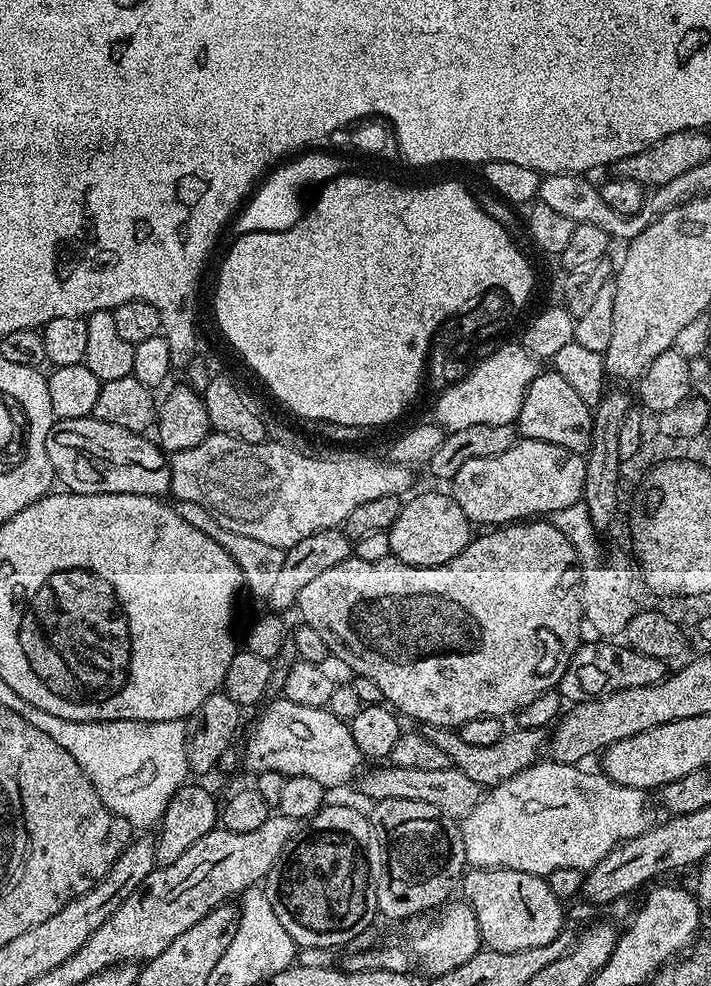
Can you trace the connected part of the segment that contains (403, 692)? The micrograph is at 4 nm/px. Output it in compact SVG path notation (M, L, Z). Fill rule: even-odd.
M529 518L515 524L496 526L485 532L488 532L485 536L477 535L469 540L468 545L457 556L450 558L450 562L442 566L419 568L402 564L395 558L378 562L362 562L349 558L338 566L330 566L330 570L318 574L318 578L313 578L308 585L302 586L295 603L295 607L300 608L299 619L322 636L329 653L333 657L337 656L349 668L349 673L362 678L371 678L377 684L378 690L382 690L385 701L401 717L409 716L410 719L417 720L420 723L417 725L456 730L460 725L470 722L472 718L511 717L519 712L522 706L534 702L538 694L551 692L559 685L562 674L566 674L570 658L582 643L580 598L574 594L581 581L581 573L578 571L574 546L566 538L566 534L556 529L547 519Z

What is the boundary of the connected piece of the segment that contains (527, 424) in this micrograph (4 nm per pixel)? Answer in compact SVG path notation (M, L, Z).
M551 370L537 371L526 390L520 407L518 432L523 439L550 442L571 452L587 453L592 437L593 409L568 385L562 374Z

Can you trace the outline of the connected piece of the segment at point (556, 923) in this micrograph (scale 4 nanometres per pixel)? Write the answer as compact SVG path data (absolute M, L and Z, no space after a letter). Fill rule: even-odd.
M469 867L462 881L463 899L472 905L478 918L478 930L483 947L489 952L517 952L518 950L534 950L534 946L546 946L561 935L564 924L565 905L550 890L547 879L534 874L526 874L522 870L509 868L474 868Z

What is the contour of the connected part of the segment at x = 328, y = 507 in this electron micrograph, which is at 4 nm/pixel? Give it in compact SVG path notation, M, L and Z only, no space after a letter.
M213 431L202 442L198 442L198 446L190 446L190 450L171 453L169 489L176 500L198 502L198 506L206 506L208 515L218 522L218 526L222 526L226 530L234 530L234 534L246 534L246 538L254 538L258 542L267 542L270 546L278 546L287 550L293 548L298 542L302 542L302 538L310 538L310 534L314 534L318 530L340 528L350 514L350 510L354 510L354 506L362 506L362 502L370 502L370 498L382 498L383 496L403 497L405 495L404 491L412 484L413 469L409 465L398 464L388 458L379 460L376 456L367 456L364 452L356 451L360 450L340 450L337 451L340 452L337 456L316 456L317 454L290 450L290 446L282 446L271 442L263 444L242 442L238 438L230 438L226 434Z

